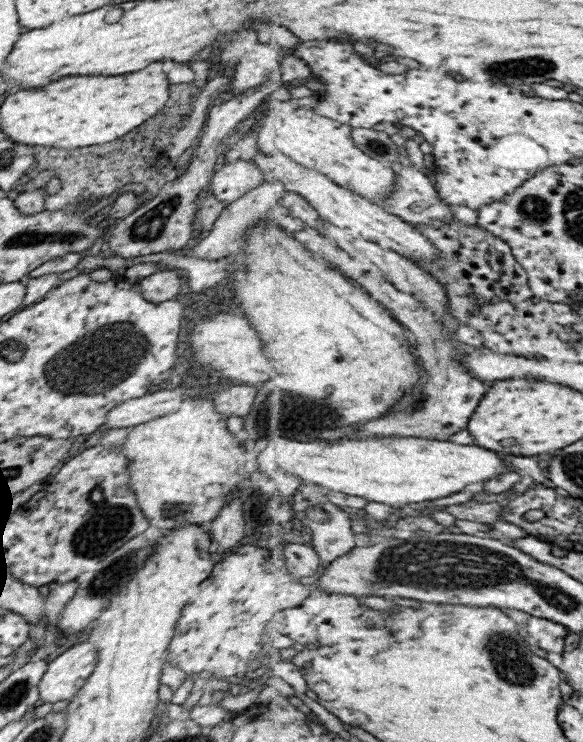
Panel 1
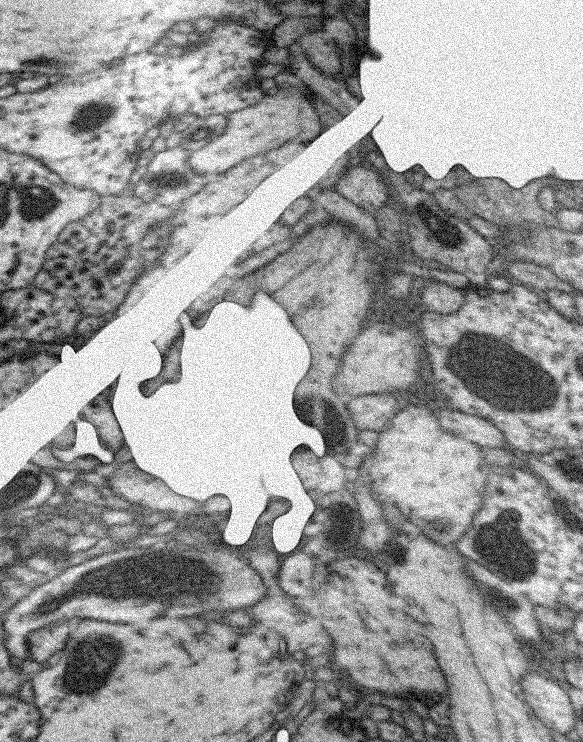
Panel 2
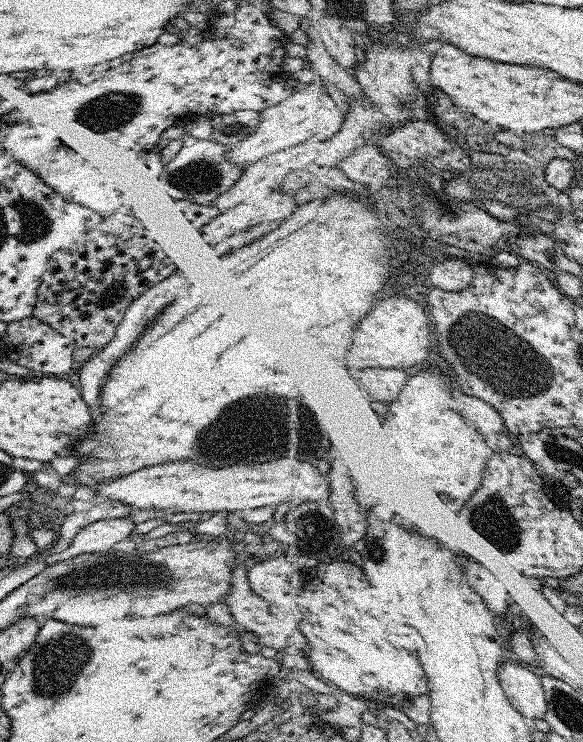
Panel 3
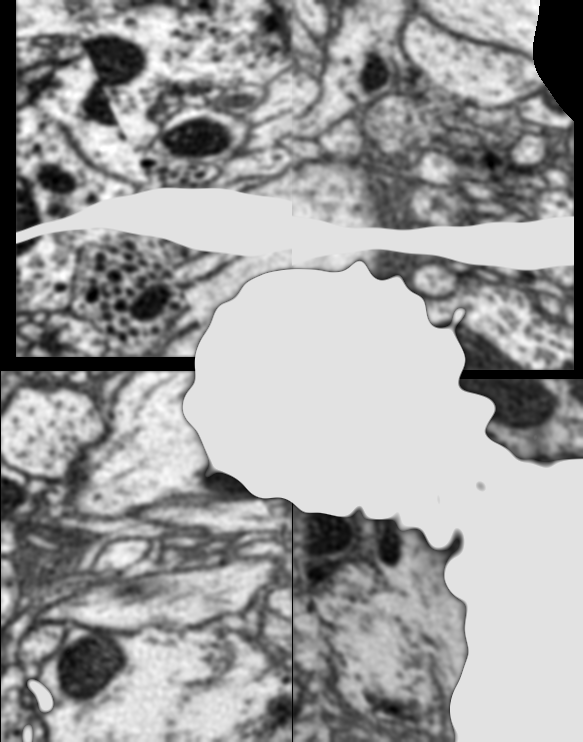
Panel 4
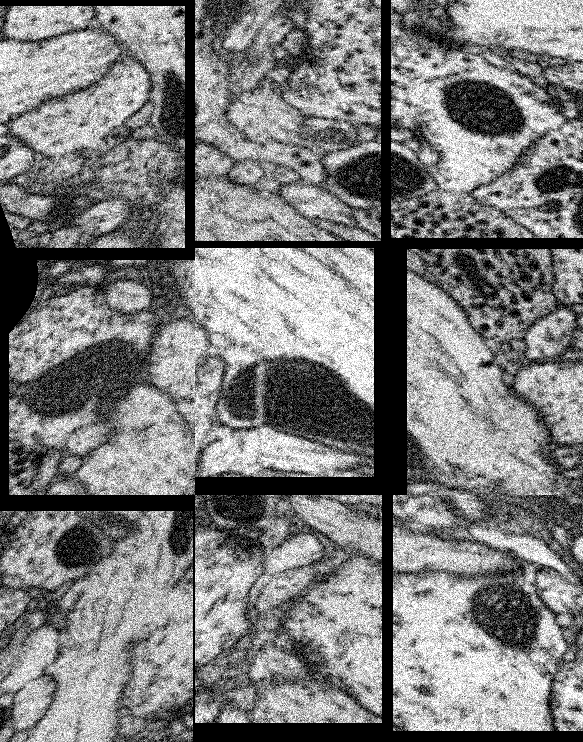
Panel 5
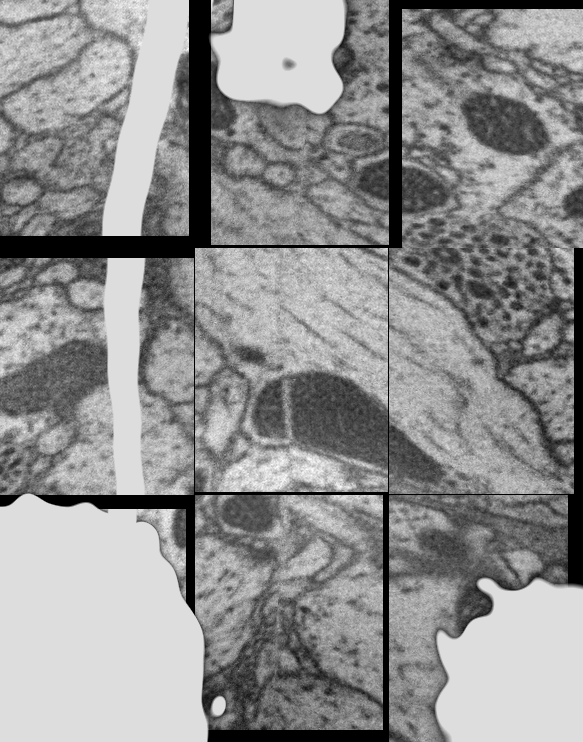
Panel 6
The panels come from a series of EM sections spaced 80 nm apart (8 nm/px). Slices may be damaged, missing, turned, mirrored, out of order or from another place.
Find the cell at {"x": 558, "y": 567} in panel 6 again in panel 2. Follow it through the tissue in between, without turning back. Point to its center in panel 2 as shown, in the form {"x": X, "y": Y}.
{"x": 41, "y": 643}

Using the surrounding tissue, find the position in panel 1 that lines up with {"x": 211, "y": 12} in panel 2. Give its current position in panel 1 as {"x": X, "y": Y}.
{"x": 360, "y": 23}

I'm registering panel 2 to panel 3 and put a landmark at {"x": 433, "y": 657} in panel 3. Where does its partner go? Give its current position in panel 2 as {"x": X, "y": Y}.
{"x": 463, "y": 666}

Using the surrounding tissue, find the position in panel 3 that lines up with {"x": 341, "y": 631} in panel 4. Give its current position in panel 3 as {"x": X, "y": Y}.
{"x": 335, "y": 634}

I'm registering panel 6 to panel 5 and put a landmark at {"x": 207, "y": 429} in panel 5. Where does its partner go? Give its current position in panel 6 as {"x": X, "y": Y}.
{"x": 236, "y": 446}

